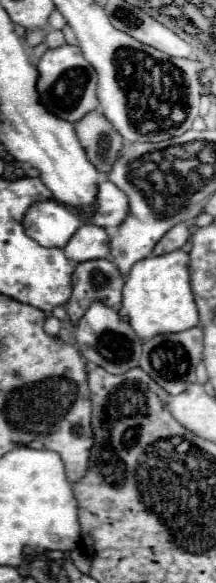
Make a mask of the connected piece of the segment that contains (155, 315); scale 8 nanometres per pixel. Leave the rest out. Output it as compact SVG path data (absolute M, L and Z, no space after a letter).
M177 249L159 257L151 255L137 261L123 287L121 313L131 319L133 331L141 339L155 337L157 333L179 333L199 325L197 305L189 285L189 255L183 249Z

